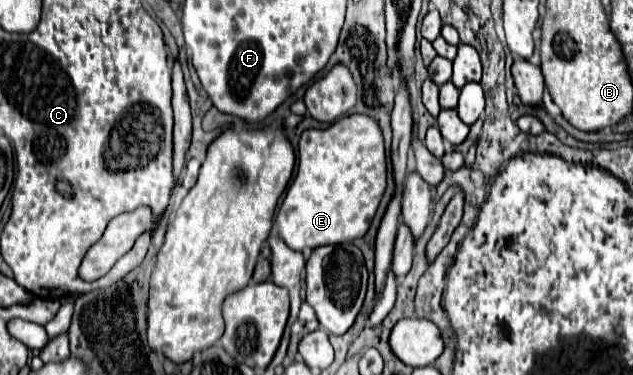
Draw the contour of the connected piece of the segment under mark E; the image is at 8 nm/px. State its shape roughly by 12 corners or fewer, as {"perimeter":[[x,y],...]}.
{"perimeter":[[374,119],[308,129],[276,213],[294,251],[360,239],[384,189]]}

